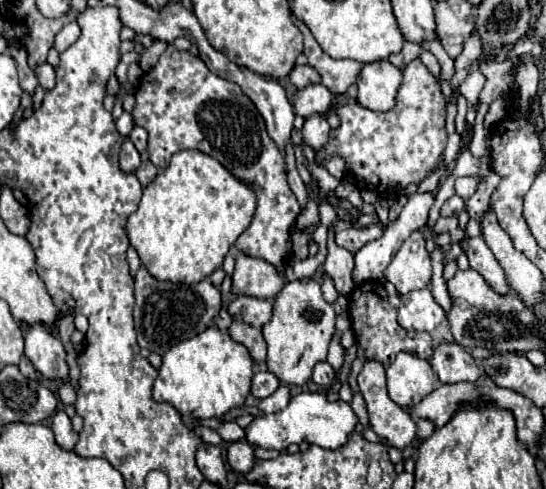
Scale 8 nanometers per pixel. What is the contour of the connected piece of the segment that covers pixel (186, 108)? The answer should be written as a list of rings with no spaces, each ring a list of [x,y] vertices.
[[[169,44],[167,50],[161,54],[157,66],[151,72],[147,72],[147,76],[141,78],[139,88],[135,90],[135,98],[137,104],[133,108],[133,118],[137,126],[143,126],[149,132],[147,152],[157,168],[161,170],[167,168],[173,154],[193,148],[209,154],[219,164],[223,164],[237,180],[249,184],[249,188],[257,196],[257,210],[249,228],[243,230],[243,234],[235,240],[233,250],[237,254],[249,254],[267,260],[283,276],[285,268],[291,262],[291,228],[301,212],[301,206],[287,184],[287,170],[281,150],[269,138],[265,130],[265,120],[255,108],[255,104],[239,90],[239,86],[235,86],[235,82],[227,82],[219,78],[205,66],[205,62],[199,56],[193,56],[189,52],[179,52],[173,44]]]

